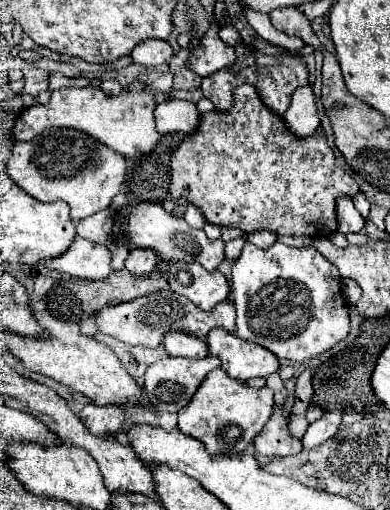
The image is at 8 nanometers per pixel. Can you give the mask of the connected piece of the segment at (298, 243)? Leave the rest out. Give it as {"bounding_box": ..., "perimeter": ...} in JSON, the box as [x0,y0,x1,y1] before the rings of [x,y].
{"bounding_box":[278,235,312,247],"perimeter":[[[278,235],[278,241],[290,247],[308,247],[312,245],[312,239],[308,236],[282,236]]]}

